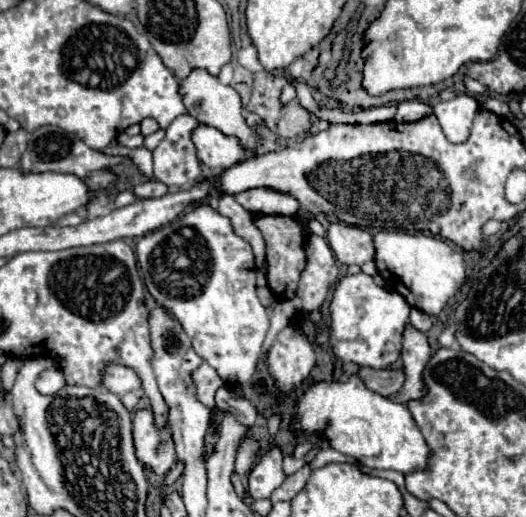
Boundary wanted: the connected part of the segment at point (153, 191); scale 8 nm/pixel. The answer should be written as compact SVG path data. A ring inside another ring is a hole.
M156 179L152 181L146 181L146 183L140 183L134 187L134 195L138 199L150 199L150 197L162 197L168 193L168 187Z

